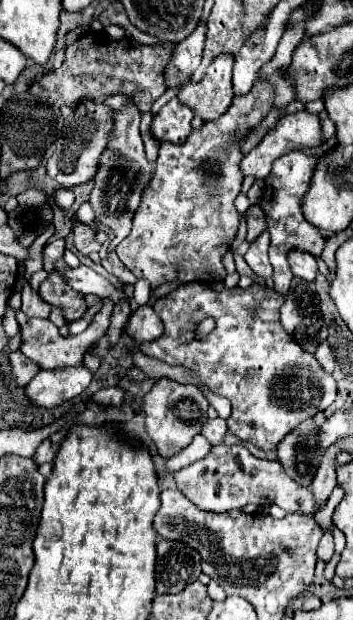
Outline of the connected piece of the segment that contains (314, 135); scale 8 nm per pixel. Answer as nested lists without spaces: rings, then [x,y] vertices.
[[[298,111],[298,113],[292,113],[292,115],[284,115],[276,127],[264,135],[264,139],[250,151],[244,155],[244,159],[240,161],[240,171],[242,175],[252,175],[254,179],[264,179],[268,177],[274,161],[294,149],[304,149],[304,147],[316,147],[320,145],[320,119],[318,115],[312,115],[312,113],[306,113],[306,111]]]

